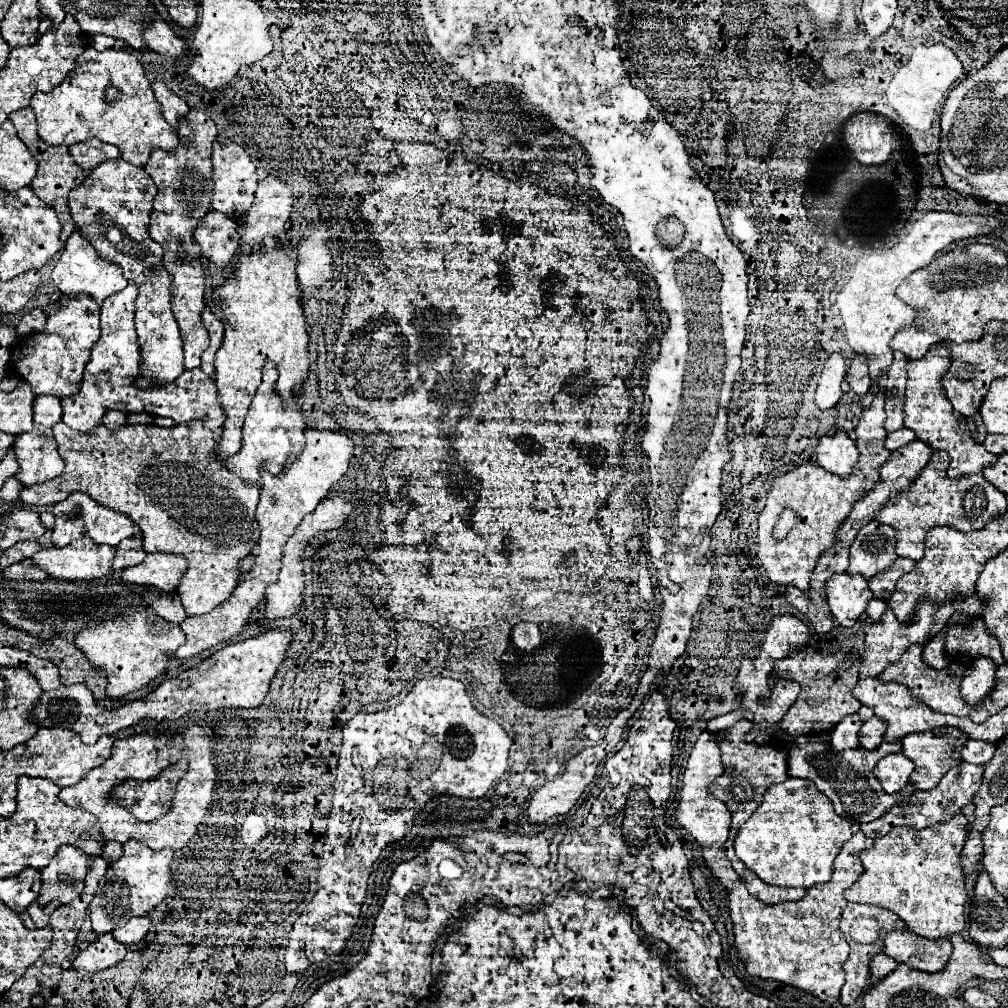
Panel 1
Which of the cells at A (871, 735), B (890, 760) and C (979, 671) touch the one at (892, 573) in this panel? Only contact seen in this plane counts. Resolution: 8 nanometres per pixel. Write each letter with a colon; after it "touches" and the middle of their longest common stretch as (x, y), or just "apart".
A: apart
B: apart
C: apart

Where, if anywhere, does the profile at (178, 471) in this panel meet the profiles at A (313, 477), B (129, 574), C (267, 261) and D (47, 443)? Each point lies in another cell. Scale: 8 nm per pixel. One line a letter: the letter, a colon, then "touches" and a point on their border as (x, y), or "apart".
A: touches (257, 520)
B: touches (174, 555)
C: touches (216, 456)
D: touches (59, 456)

